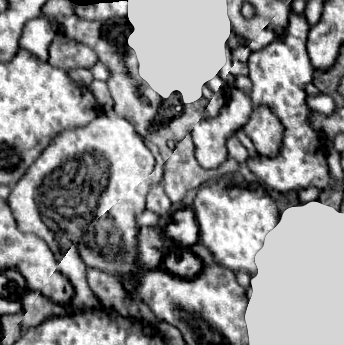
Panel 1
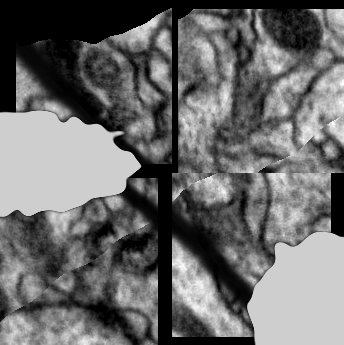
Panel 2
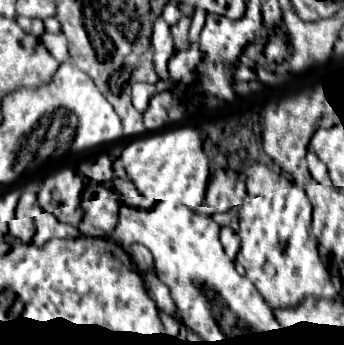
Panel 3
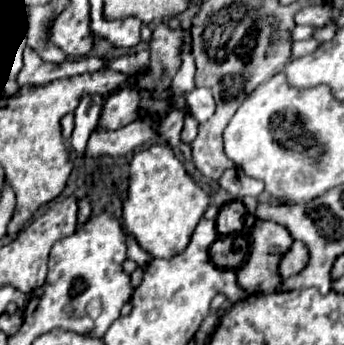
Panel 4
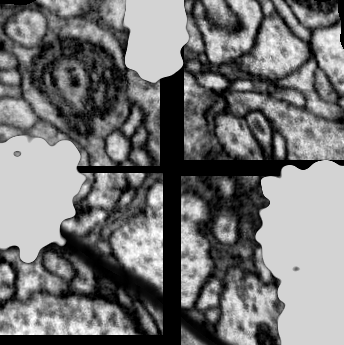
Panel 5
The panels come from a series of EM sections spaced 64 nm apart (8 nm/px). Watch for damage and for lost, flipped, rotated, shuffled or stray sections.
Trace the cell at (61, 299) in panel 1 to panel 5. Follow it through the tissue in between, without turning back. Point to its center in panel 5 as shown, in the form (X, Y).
(1, 283)

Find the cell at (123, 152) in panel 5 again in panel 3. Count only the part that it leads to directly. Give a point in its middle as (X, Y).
(142, 92)

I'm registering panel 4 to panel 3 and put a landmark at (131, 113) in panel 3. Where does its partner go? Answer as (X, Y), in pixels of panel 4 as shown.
(212, 120)

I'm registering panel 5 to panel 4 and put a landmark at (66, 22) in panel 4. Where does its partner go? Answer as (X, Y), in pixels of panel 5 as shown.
(280, 43)

